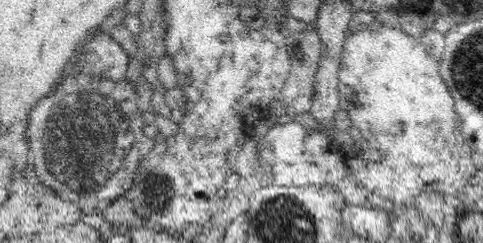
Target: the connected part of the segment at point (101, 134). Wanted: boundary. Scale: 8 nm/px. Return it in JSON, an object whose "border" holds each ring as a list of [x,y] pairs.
{"border":[[[77,70],[67,73],[56,88],[41,98],[29,112],[29,145],[34,153],[34,171],[44,187],[54,191],[60,199],[73,200],[87,214],[103,214],[115,201],[130,190],[134,173],[140,170],[142,160],[152,152],[157,142],[144,136],[144,117],[136,106],[135,86],[125,79],[114,82],[107,78],[93,79]]]}

